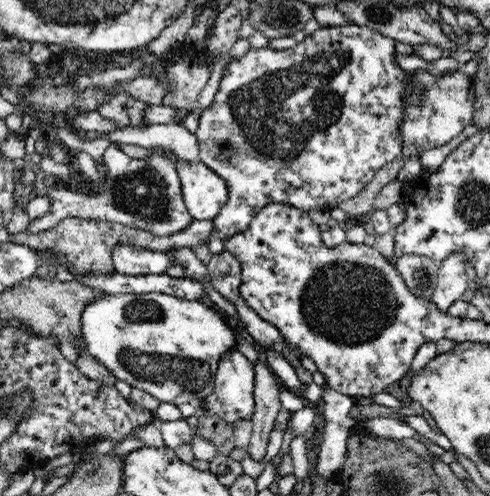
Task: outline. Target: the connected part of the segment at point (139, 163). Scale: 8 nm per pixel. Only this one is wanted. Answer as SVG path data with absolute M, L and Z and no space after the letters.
M113 143L104 153L102 161L108 168L108 178L104 178L109 185L104 186L98 193L86 195L73 190L68 183L58 180L52 187L47 188L47 194L53 199L49 212L41 218L29 222L31 233L54 228L64 218L80 218L86 221L118 222L123 225L145 230L147 233L155 234L156 237L172 237L173 234L184 232L188 229L194 218L190 215L182 197L181 179L179 178L174 158L163 150L155 150L152 158L148 160L134 160L119 149L118 143Z

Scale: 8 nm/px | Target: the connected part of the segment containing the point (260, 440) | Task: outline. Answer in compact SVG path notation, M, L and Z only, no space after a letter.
M264 360L254 364L257 371L256 385L254 386L254 401L257 410L254 412L252 424L254 425L247 451L249 457L256 462L266 458L266 448L270 440L270 432L276 424L278 411L283 410L280 401L280 387L278 378Z

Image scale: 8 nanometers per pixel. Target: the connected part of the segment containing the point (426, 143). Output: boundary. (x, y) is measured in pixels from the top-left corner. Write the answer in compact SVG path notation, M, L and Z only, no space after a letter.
M416 69L417 80L409 94L408 116L402 124L402 153L409 160L418 150L421 156L425 151L439 148L454 140L471 122L474 116L474 91L472 76L456 70L442 76L433 76L426 70Z

